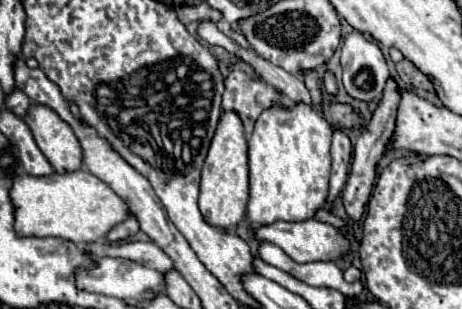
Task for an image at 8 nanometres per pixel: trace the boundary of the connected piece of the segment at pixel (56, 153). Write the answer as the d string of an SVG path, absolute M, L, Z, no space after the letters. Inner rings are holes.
M31 106L25 122L29 124L39 150L57 174L81 170L83 150L73 130L47 106Z

